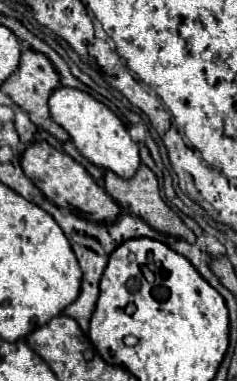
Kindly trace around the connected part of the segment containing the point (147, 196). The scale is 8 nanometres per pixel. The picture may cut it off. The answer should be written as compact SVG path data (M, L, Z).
M141 165L131 179L121 179L121 177L115 175L113 171L105 171L105 189L107 189L107 193L119 203L119 207L121 207L123 213L131 213L131 215L137 215L137 217L145 219L153 229L157 229L157 231L161 231L161 233L175 235L175 237L179 237L179 239L185 239L185 241L189 241L189 243L195 243L195 233L193 233L193 231L179 219L179 215L177 215L173 209L169 209L169 207L165 205L165 201L161 199L157 177L155 177L155 173L153 173L147 165Z

